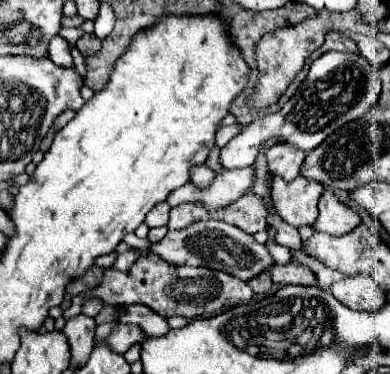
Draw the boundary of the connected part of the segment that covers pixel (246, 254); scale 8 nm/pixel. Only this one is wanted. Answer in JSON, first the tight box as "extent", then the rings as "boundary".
{"extent":[151,220,275,280],"boundary":[[[207,220],[207,222],[197,222],[191,224],[189,228],[183,230],[173,230],[167,232],[167,236],[151,246],[151,252],[159,254],[163,260],[167,260],[173,266],[207,266],[213,270],[223,270],[239,280],[251,280],[253,276],[259,276],[261,272],[269,270],[275,260],[269,254],[265,244],[255,242],[255,238],[231,224],[219,222],[219,220]]]}

